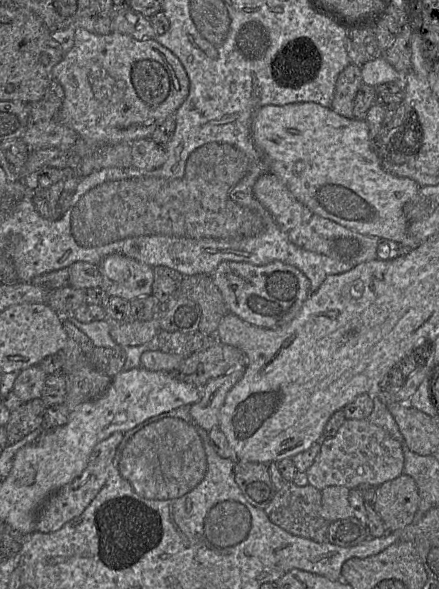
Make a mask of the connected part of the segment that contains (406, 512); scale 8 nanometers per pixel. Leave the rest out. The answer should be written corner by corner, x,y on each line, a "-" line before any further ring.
402,473
376,489
373,506
386,531
393,532
409,525
419,508
419,490
414,479

